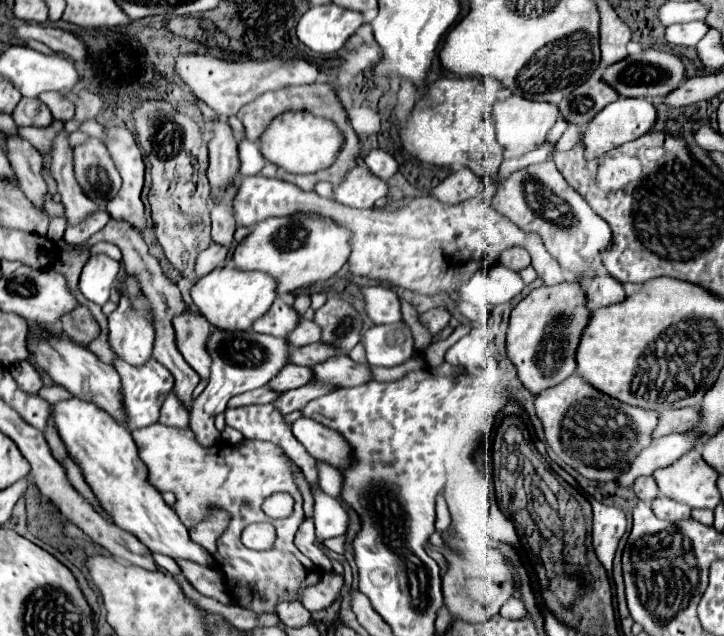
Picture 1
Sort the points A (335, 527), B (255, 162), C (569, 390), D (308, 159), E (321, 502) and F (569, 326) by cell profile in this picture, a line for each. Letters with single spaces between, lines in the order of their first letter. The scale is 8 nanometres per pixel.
A E
B
C
D
F

